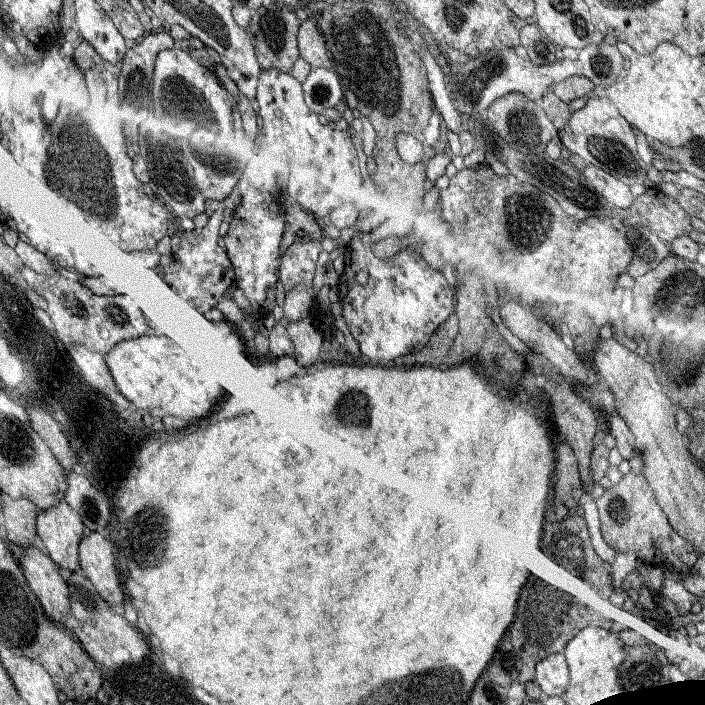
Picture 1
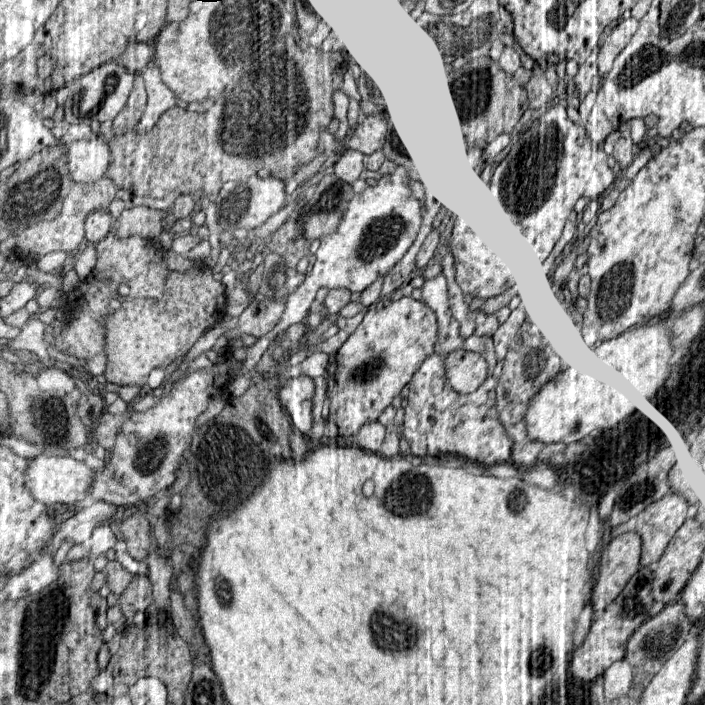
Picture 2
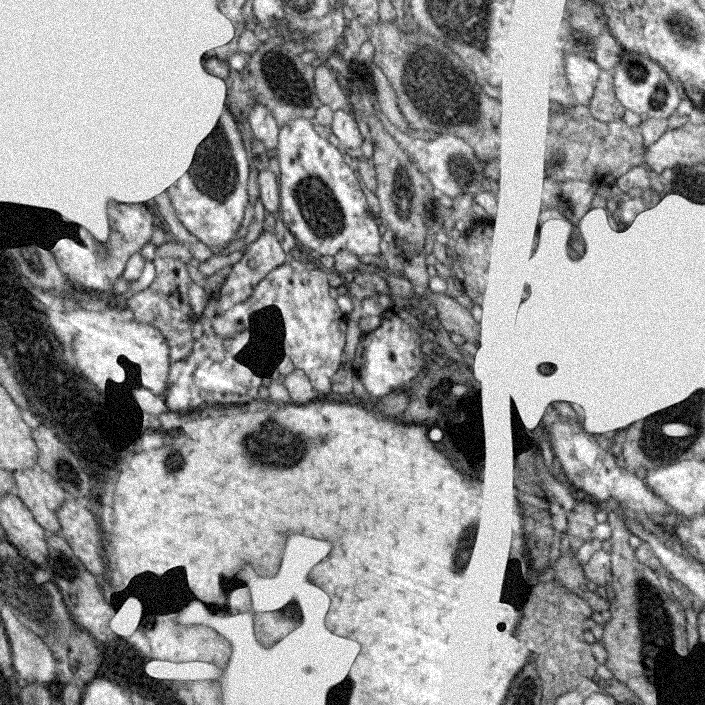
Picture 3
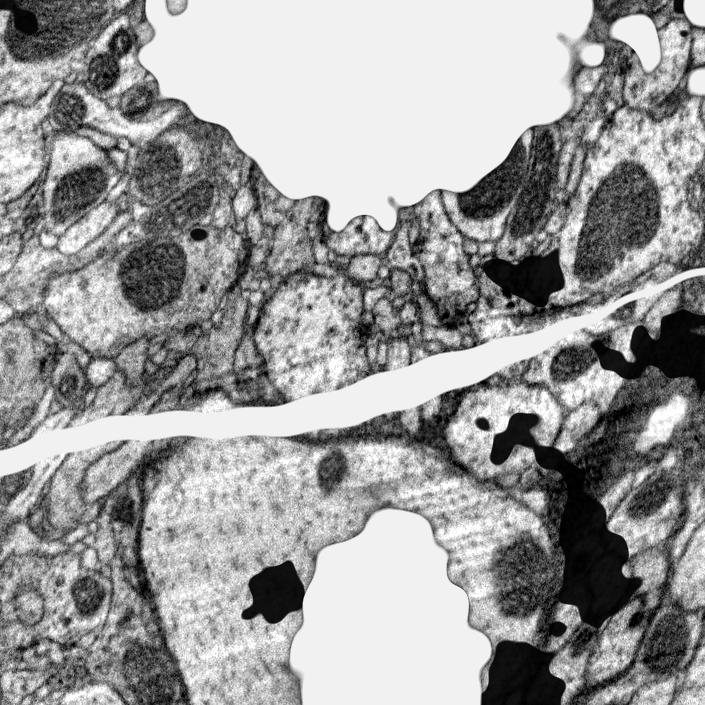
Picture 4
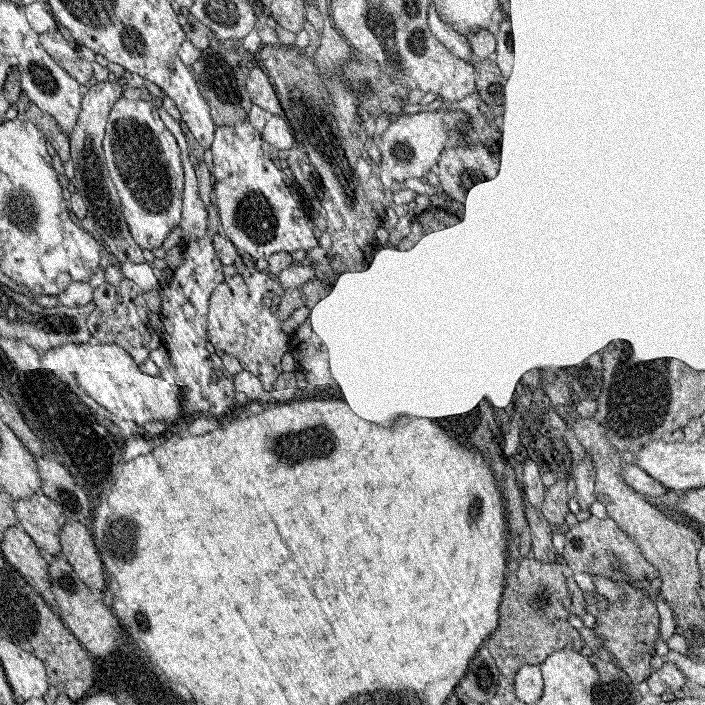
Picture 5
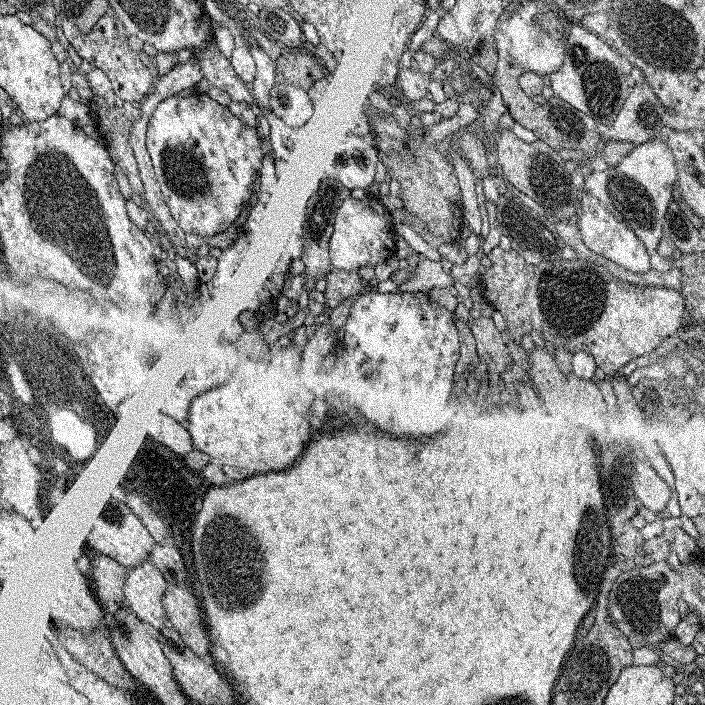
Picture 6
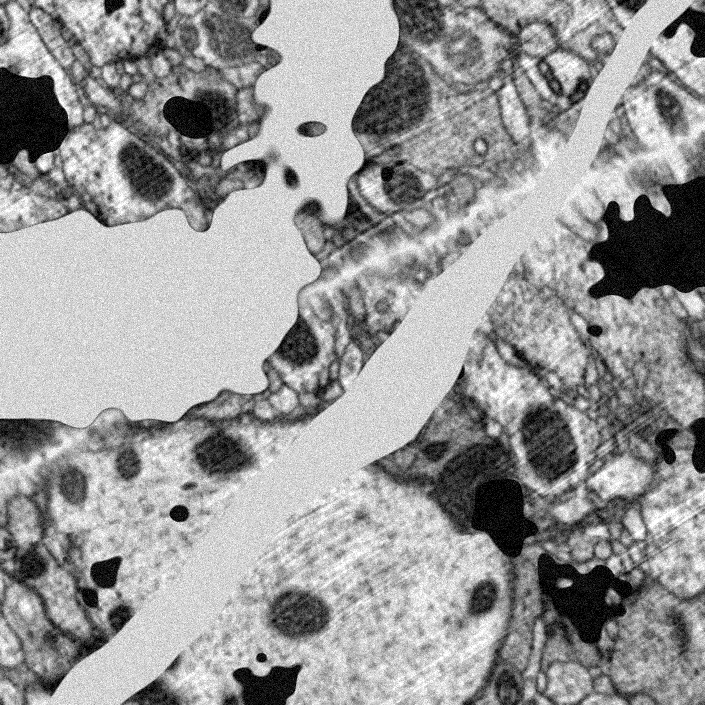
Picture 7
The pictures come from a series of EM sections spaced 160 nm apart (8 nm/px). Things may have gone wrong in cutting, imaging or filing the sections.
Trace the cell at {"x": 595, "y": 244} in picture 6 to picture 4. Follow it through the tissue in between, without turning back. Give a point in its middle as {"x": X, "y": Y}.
{"x": 91, "y": 226}

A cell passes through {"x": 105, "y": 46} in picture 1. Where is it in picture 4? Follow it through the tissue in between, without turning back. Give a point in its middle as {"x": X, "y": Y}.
{"x": 582, "y": 85}

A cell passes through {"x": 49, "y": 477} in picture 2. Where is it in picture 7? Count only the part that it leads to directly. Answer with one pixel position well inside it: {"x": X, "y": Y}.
{"x": 624, "y": 476}

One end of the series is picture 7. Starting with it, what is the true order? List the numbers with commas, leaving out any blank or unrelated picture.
7, 2, 3, 5, 1, 4, 6

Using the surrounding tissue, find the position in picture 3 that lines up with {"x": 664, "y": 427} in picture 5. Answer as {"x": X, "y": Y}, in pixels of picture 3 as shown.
{"x": 703, "y": 460}

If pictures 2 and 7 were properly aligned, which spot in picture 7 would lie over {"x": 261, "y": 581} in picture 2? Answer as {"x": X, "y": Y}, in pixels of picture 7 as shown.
{"x": 460, "y": 571}

